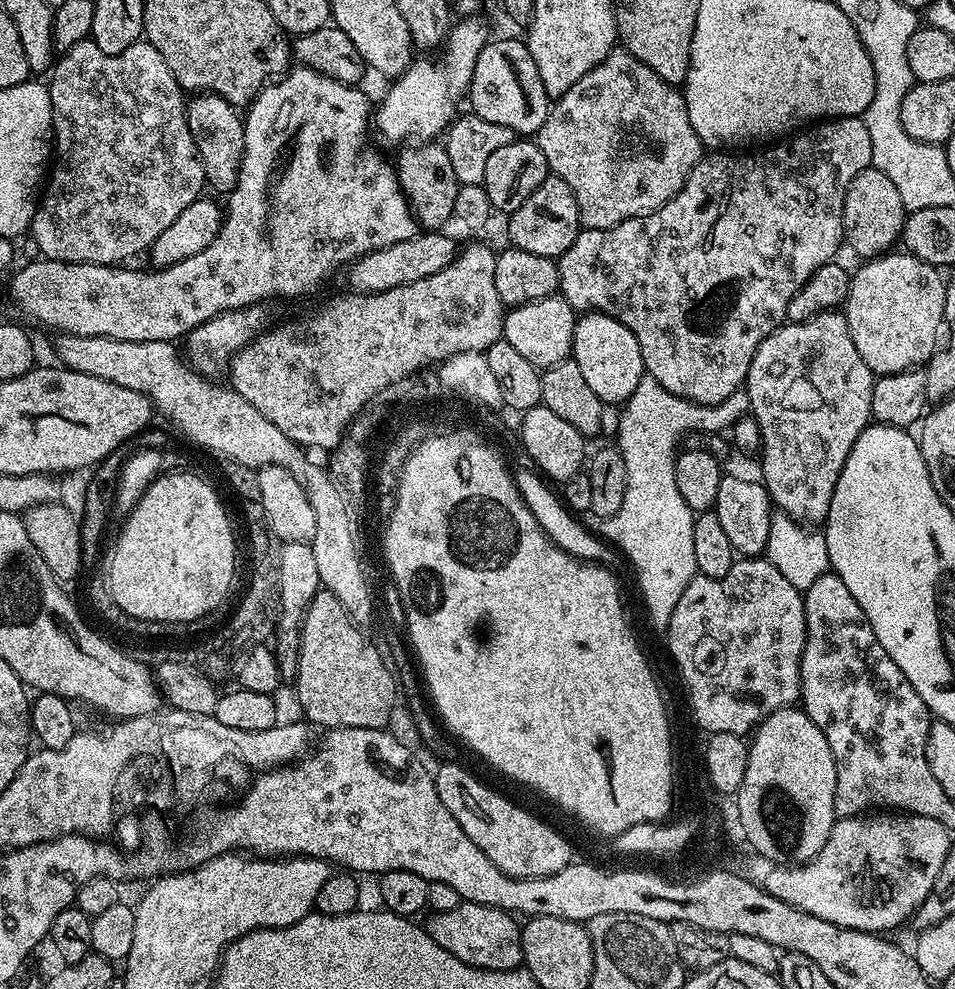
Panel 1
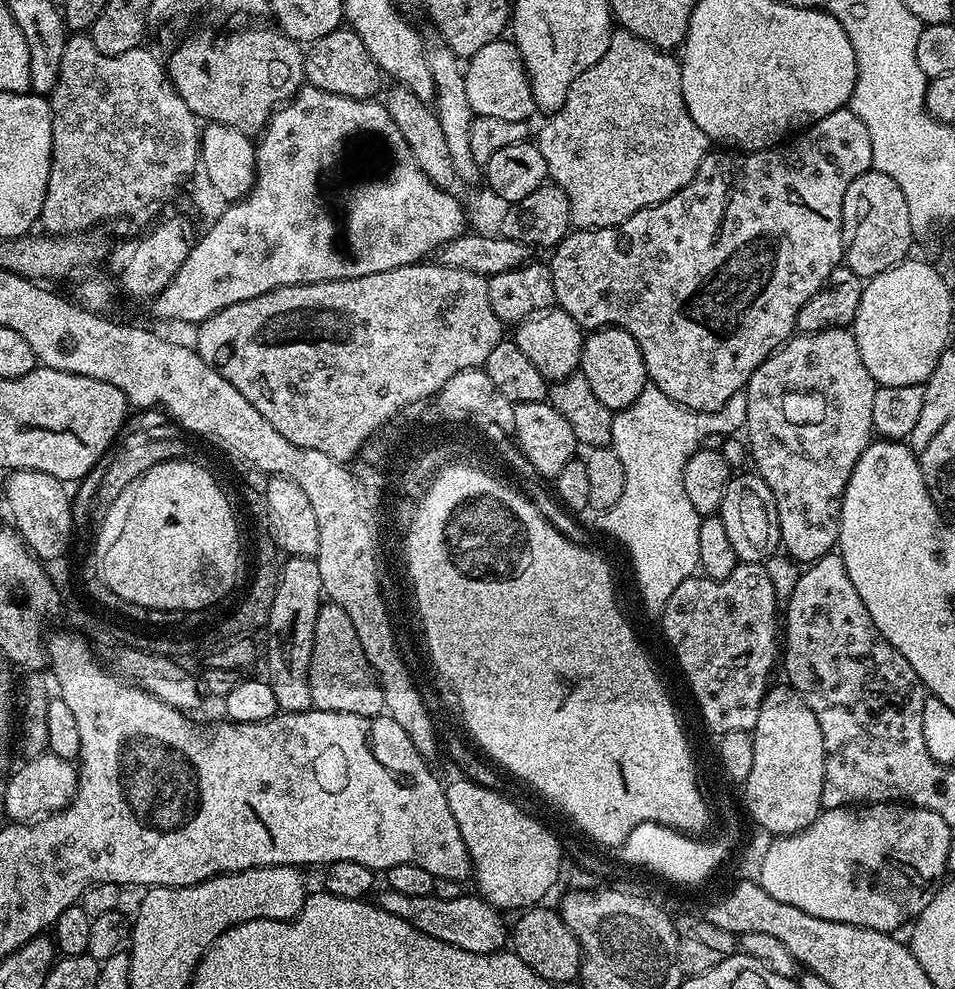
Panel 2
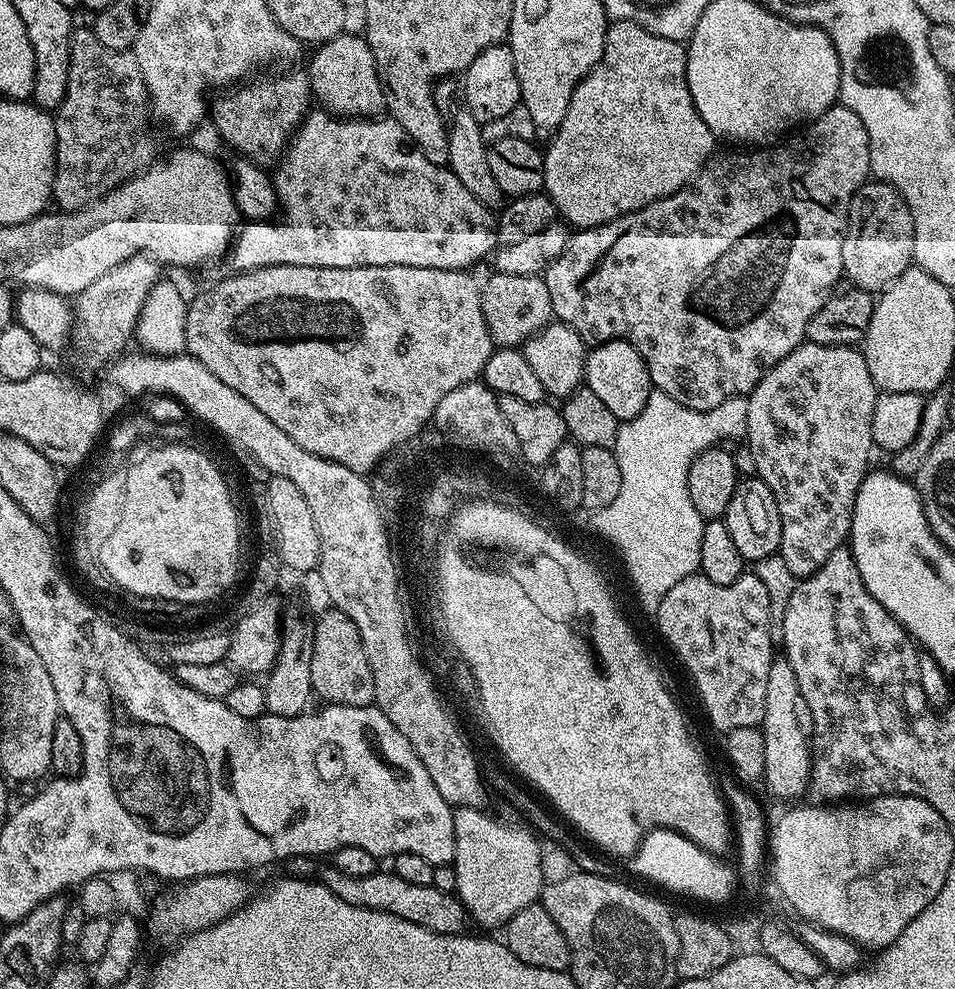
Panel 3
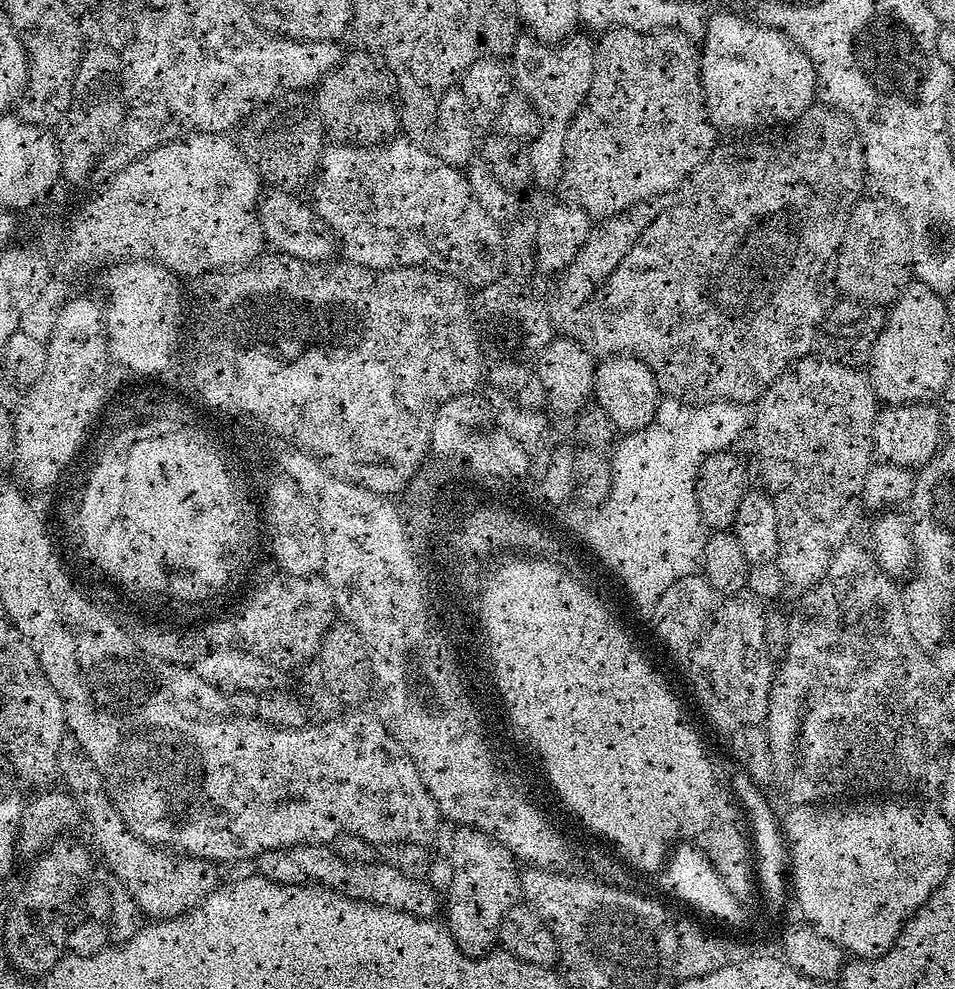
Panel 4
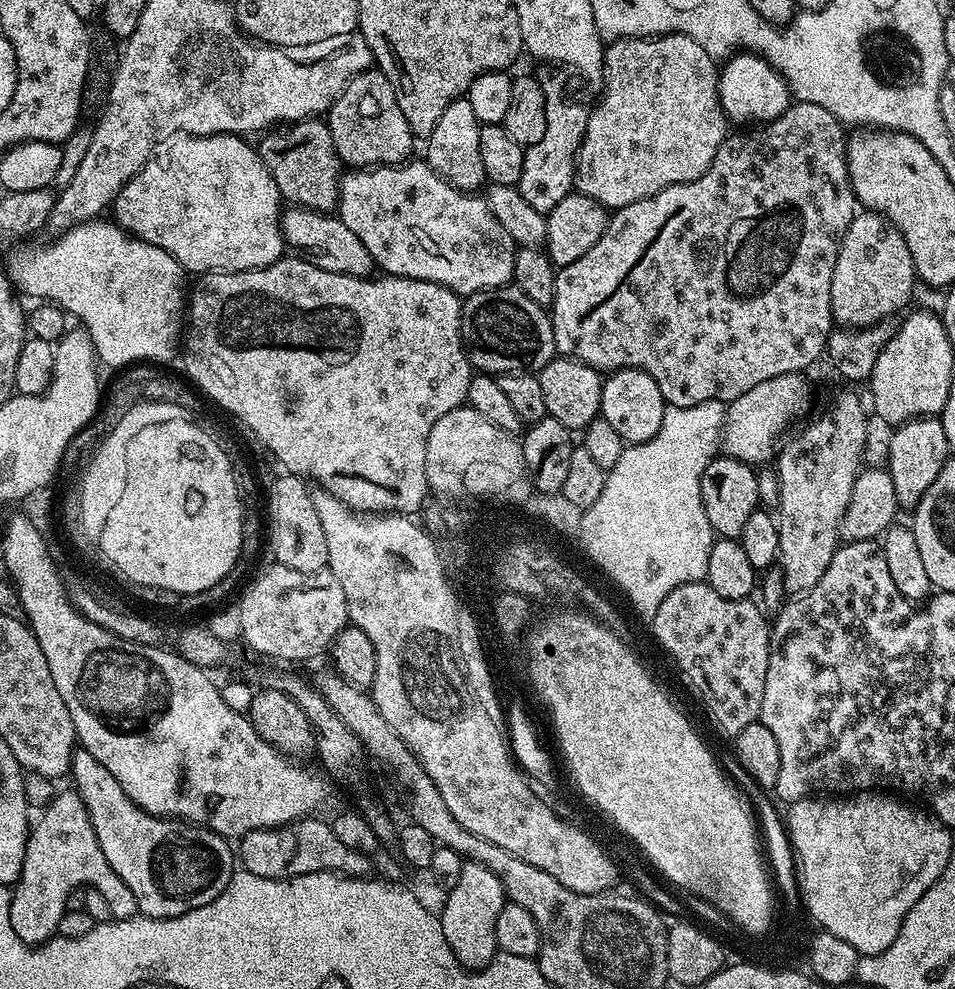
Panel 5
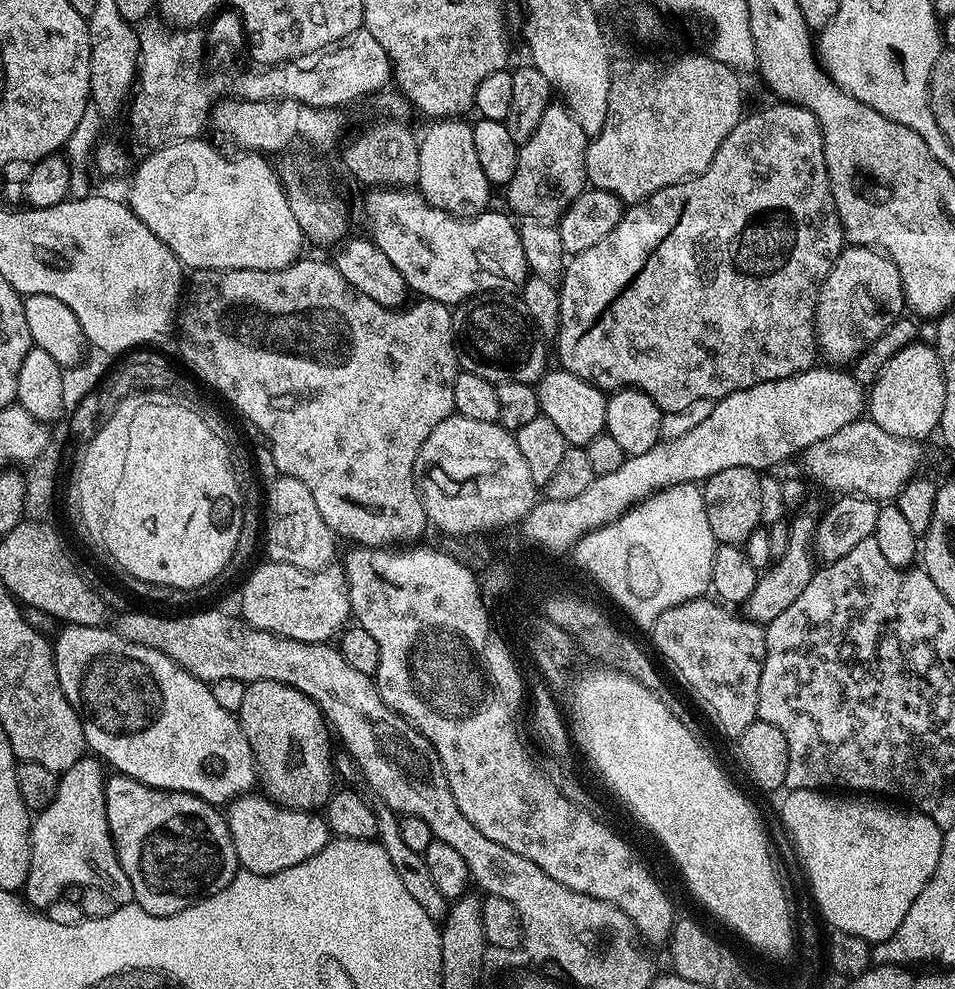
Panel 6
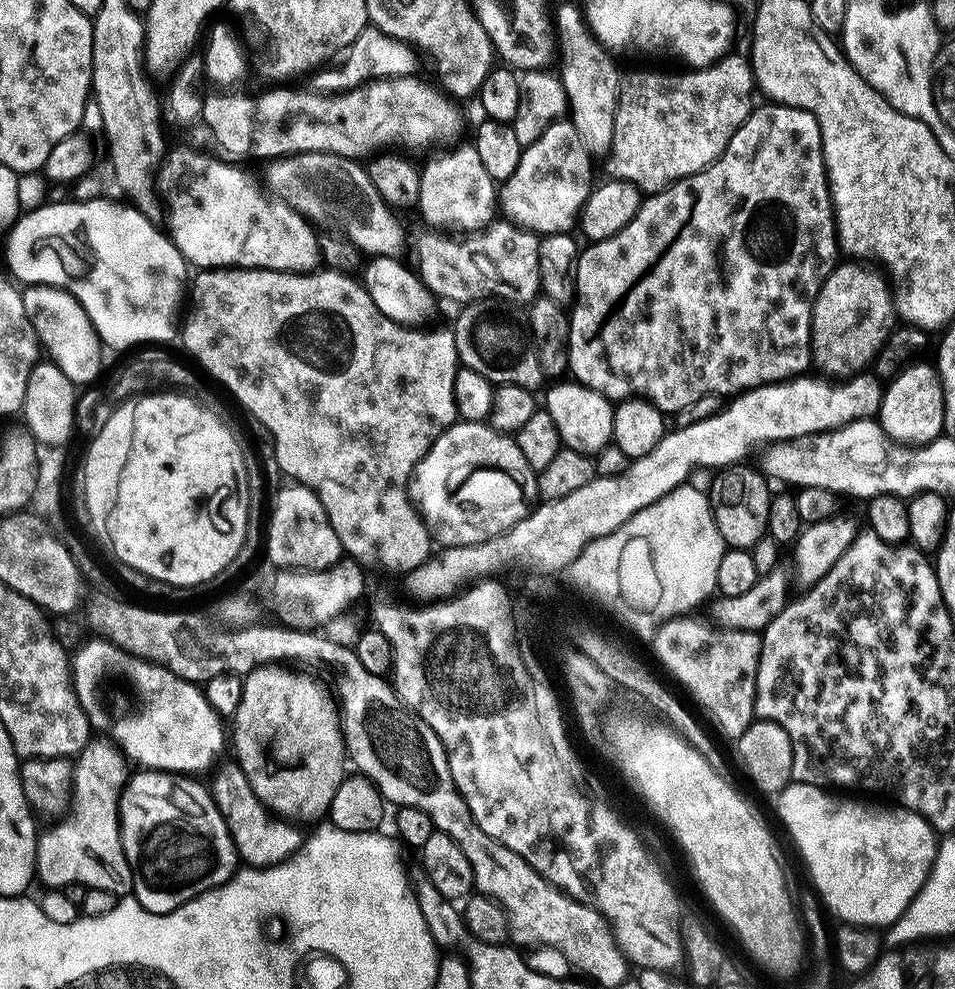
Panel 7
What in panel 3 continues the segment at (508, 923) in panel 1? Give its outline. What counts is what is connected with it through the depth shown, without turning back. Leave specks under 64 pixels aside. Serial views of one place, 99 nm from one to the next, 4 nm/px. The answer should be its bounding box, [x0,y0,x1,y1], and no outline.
[318,866,469,936]

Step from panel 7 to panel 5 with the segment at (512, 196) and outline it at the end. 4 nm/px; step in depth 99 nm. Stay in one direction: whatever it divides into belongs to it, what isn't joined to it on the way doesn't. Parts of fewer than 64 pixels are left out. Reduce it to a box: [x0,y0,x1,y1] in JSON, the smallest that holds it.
[518,79,589,214]

